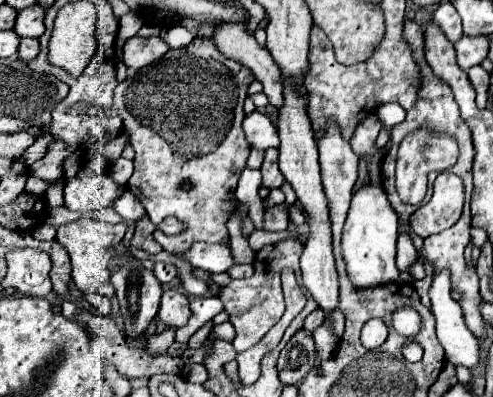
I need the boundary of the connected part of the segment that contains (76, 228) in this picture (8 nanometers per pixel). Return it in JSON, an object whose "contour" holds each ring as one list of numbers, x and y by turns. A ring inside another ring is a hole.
{"contour":[[80,218,76,222,68,222,58,228,56,240,68,250,70,262,72,262,72,280,78,290,82,292,98,292,108,298,114,296,114,288,110,282,110,274,122,264,122,260,116,260,114,248,122,242,126,234,126,224,106,224,94,218]]}

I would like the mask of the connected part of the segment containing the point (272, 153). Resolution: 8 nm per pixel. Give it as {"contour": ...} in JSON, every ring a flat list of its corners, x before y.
{"contour":[[266,150,266,158,262,164,262,184,266,188,280,188,284,184,282,172,278,170,278,150]]}

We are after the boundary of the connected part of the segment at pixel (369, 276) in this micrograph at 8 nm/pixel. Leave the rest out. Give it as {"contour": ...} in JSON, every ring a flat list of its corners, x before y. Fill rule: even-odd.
{"contour":[[364,184,354,196,348,210,348,218,342,230,342,258,346,274,356,290,368,290,400,280,396,268,396,238,398,238,398,216,394,214,384,188]]}

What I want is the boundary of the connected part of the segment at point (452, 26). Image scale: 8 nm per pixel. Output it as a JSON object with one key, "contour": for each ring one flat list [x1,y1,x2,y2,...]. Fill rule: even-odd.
{"contour":[[442,2,436,12,432,14,434,22,440,24,440,28,446,32,450,42,456,42,462,36,462,24,460,24,460,16,454,8,452,2]]}

